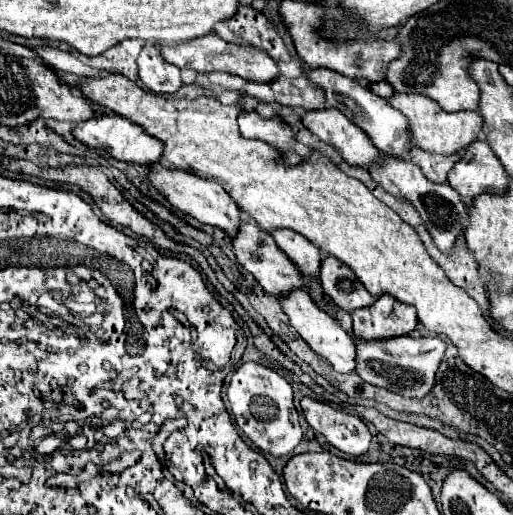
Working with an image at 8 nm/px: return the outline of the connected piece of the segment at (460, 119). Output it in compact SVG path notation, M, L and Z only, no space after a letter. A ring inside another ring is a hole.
M394 94L388 98L388 104L396 110L400 110L410 124L410 136L412 144L434 154L454 154L462 148L466 148L478 132L482 130L482 116L478 112L444 112L432 98L426 98L422 94Z

